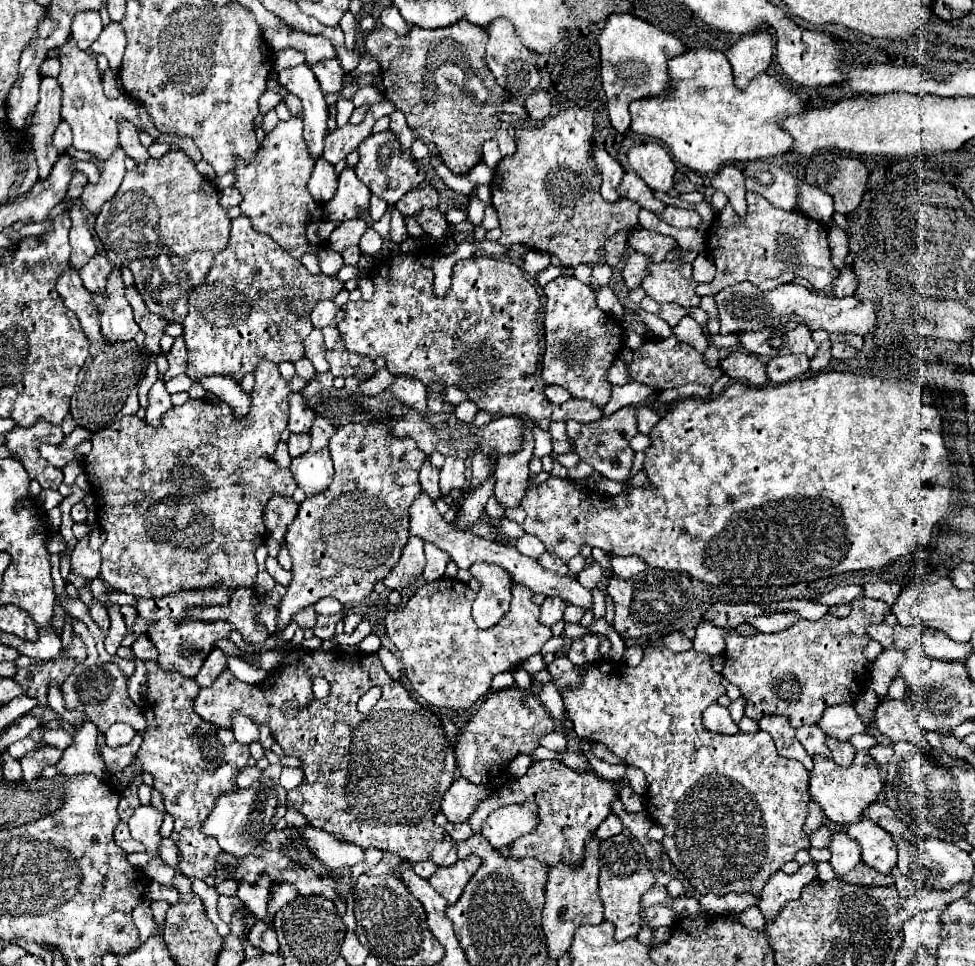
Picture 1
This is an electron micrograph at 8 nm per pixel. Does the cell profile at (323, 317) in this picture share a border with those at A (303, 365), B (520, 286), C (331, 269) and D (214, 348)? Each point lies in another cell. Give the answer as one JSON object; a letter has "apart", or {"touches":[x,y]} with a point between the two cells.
{"A":"apart","B":{"touches":[343,318]},"C":"apart","D":{"touches":[314,307]}}

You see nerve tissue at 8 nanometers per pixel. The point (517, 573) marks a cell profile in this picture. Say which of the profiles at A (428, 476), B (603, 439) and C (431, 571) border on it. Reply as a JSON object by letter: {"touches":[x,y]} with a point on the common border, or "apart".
{"A":{"touches":[428,495]},"B":"apart","C":{"touches":[441,549]}}

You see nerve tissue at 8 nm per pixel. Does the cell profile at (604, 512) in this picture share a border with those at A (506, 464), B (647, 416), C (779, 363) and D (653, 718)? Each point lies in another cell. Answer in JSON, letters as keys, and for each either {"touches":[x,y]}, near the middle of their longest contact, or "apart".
{"A":{"touches":[523,496]},"B":{"touches":[654,425]},"C":{"touches":[785,382]},"D":"apart"}

